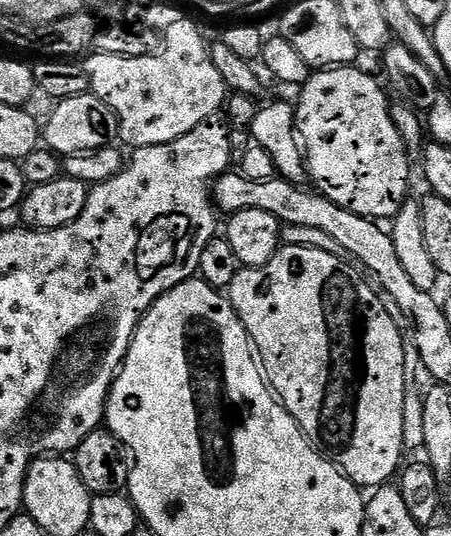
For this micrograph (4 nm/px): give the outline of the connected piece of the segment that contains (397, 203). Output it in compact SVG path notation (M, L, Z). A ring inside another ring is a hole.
M351 64L311 73L296 101L296 133L304 147L309 181L315 182L317 193L348 212L393 220L408 201L412 159L396 132L383 83L358 68Z

